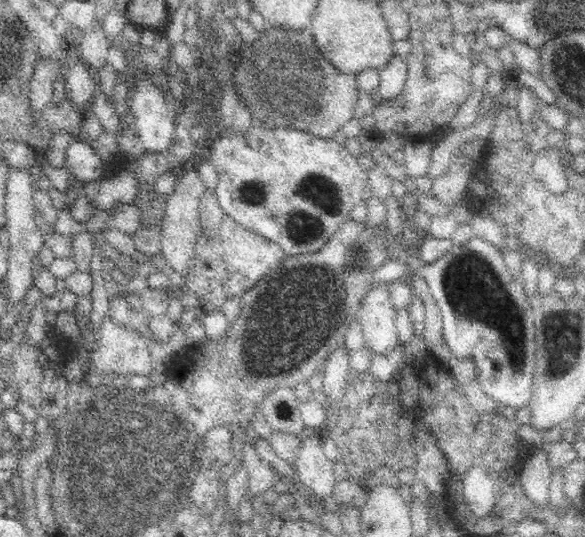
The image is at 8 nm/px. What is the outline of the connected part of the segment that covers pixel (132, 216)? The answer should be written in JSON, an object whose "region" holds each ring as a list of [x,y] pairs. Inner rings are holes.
{"region":[[[120,205],[113,210],[95,209],[93,217],[85,224],[86,232],[98,233],[102,230],[118,230],[131,235],[139,227],[139,212],[135,205]]]}

